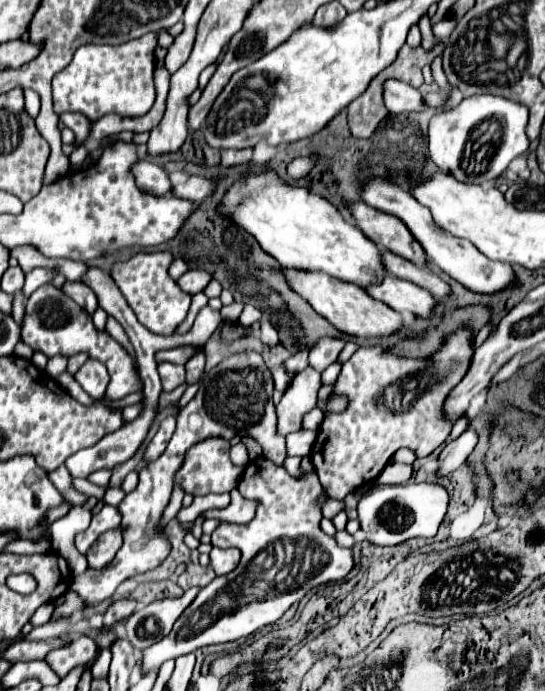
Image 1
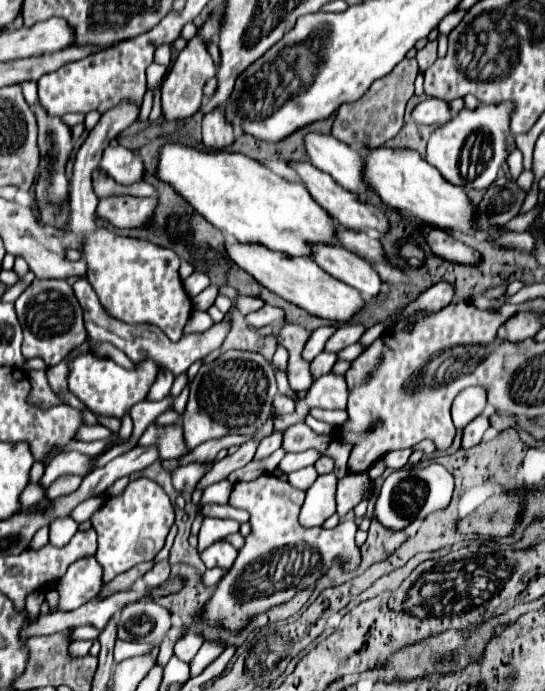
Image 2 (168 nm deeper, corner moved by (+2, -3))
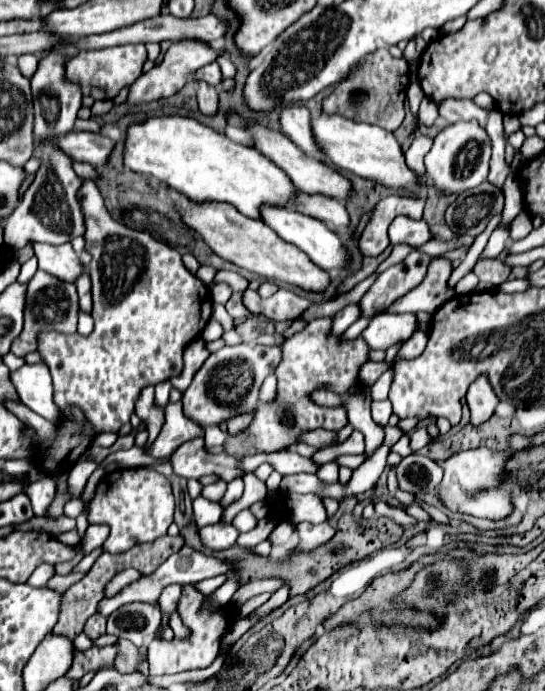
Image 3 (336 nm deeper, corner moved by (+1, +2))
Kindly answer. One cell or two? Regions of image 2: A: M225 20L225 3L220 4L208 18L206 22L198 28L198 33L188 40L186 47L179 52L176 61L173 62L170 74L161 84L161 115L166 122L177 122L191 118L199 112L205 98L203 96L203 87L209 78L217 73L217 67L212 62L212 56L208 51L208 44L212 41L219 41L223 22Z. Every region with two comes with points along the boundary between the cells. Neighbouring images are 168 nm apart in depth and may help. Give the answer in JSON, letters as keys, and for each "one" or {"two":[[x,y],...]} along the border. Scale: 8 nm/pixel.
{"A":"one"}

